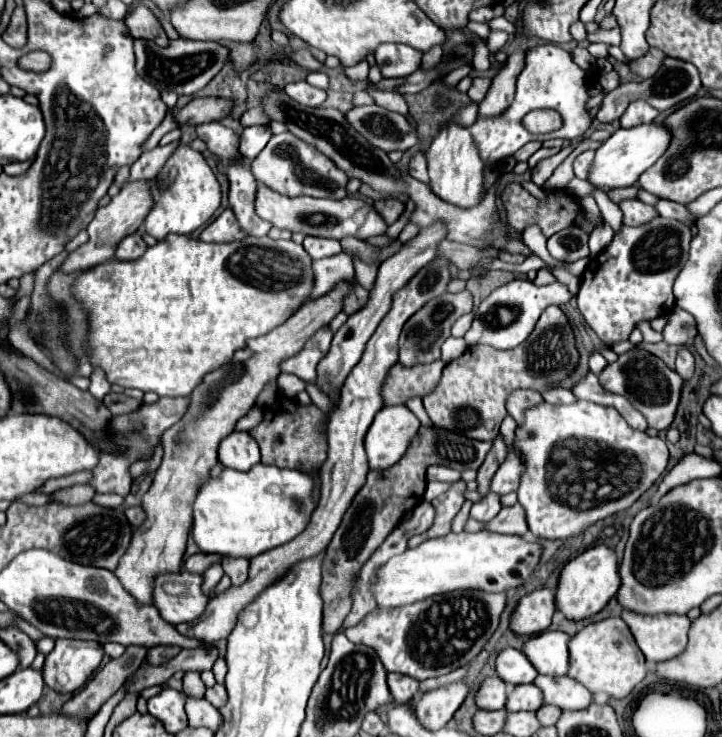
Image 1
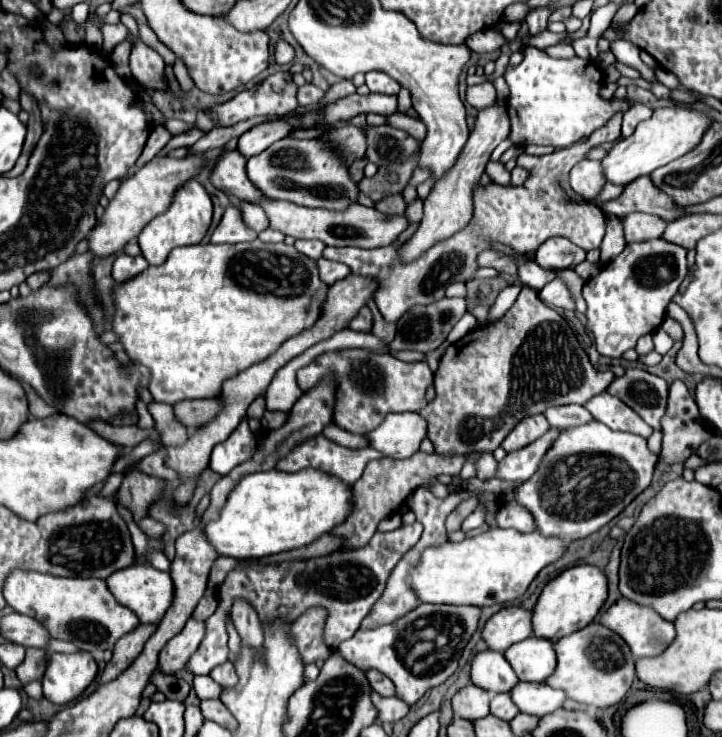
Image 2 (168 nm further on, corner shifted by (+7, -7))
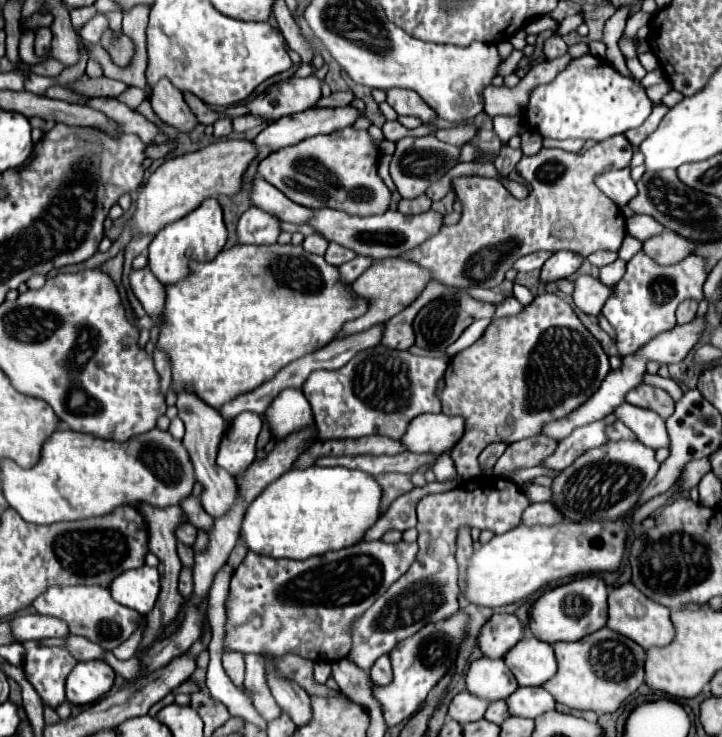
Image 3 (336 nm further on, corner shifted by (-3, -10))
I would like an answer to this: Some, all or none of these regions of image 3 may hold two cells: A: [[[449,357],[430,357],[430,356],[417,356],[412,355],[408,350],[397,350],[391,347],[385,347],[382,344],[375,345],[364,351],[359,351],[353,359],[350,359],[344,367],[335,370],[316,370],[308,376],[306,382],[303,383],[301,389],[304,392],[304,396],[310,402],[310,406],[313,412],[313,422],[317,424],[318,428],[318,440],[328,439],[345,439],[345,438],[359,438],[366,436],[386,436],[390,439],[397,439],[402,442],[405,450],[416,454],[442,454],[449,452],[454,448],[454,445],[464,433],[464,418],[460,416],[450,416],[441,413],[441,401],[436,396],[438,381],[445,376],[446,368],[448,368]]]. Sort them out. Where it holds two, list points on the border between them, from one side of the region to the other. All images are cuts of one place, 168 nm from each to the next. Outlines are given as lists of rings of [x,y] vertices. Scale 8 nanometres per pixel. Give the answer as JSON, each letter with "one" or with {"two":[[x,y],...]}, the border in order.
{"A":{"two":[[440,413],[426,412],[418,414],[407,425],[400,439]]}}

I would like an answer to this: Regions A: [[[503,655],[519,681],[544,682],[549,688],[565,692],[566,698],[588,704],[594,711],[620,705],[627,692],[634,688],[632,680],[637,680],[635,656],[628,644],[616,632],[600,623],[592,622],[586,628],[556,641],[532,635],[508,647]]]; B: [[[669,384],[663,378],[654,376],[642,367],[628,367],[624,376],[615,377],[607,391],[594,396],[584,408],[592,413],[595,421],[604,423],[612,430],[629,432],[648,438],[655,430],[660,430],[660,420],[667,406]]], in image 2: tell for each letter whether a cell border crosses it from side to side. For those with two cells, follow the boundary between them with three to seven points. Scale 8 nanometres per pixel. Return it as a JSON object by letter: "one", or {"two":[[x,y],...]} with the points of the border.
{"A":{"two":[[553,641],[555,667],[551,674],[543,681]]},"B":{"two":[[606,391],[631,407],[654,430]]}}

